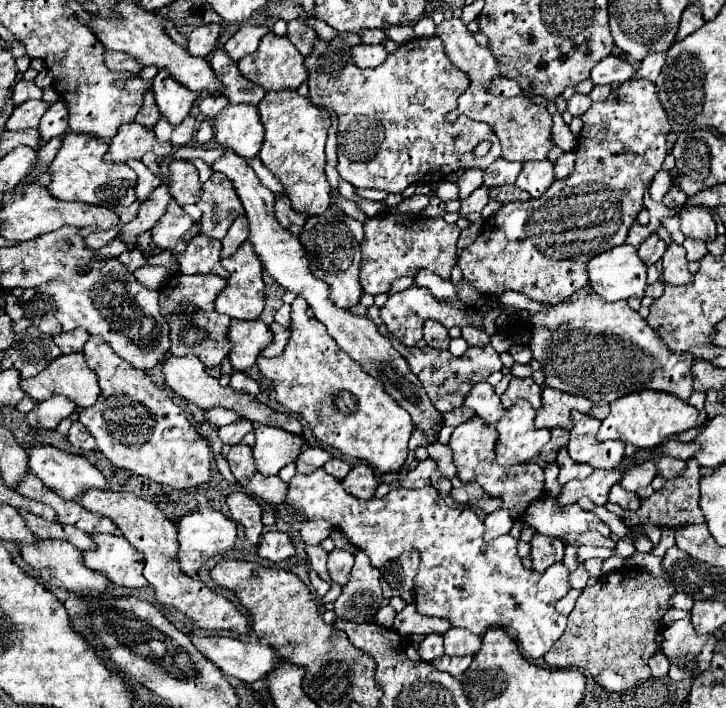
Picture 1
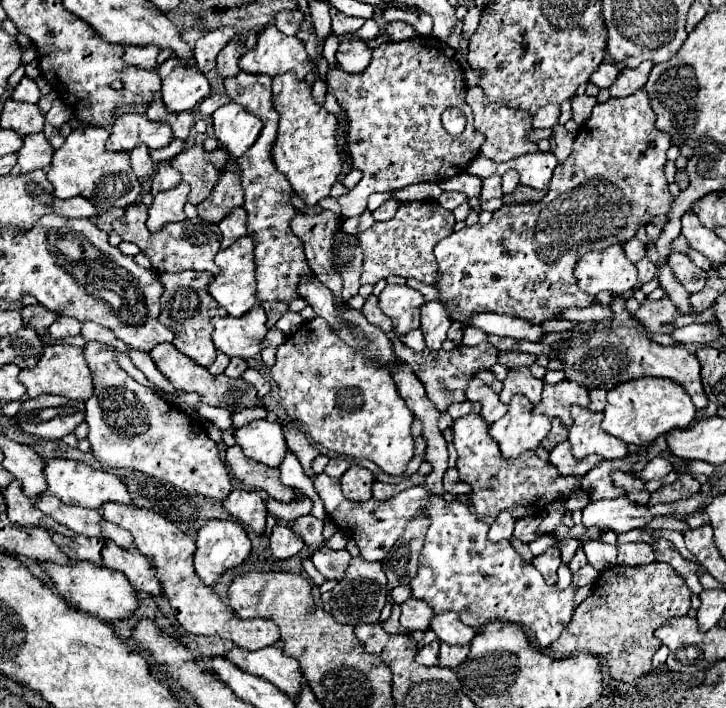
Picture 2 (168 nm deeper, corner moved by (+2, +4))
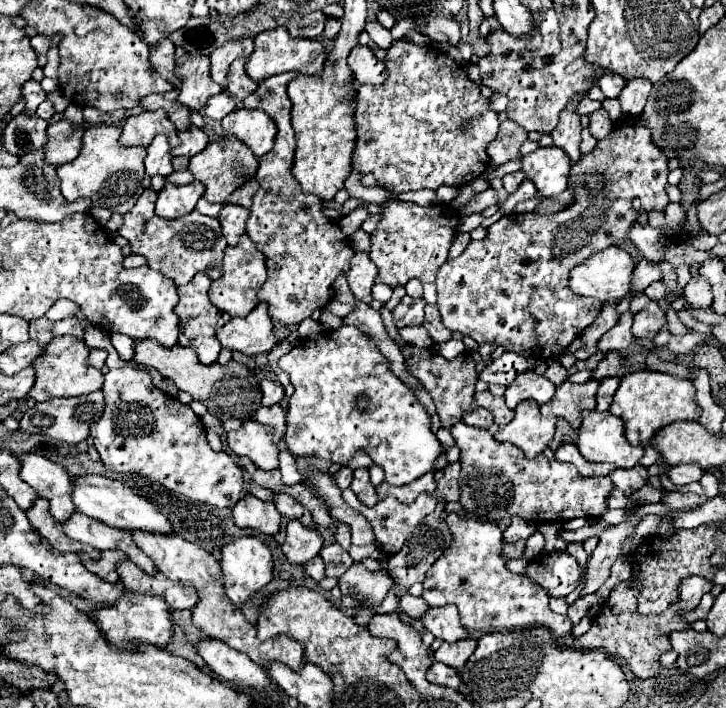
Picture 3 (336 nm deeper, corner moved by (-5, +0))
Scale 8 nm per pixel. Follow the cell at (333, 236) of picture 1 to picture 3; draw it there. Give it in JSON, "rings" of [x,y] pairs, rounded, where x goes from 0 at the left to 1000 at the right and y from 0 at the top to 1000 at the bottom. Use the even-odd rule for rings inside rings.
{"rings":[[[489,357],[489,363],[483,366],[483,383],[478,386],[478,400],[483,405],[483,414],[492,425],[500,428],[511,428],[511,405],[517,400],[519,391],[519,377],[517,371],[508,366],[506,357]]]}

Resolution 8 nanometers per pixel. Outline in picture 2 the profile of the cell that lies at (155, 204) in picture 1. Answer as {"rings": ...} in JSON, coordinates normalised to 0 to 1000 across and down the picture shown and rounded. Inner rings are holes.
{"rings":[[[226,227],[215,239],[215,247],[209,253],[209,270],[207,273],[209,275],[218,275],[223,270],[231,270],[231,267],[242,264],[245,258],[248,258],[248,244],[231,227]]]}

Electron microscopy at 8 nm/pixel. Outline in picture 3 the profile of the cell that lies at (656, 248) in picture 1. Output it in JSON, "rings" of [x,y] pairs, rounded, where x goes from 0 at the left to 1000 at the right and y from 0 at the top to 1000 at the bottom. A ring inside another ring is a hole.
{"rings":[[[902,397],[902,400],[897,400],[886,414],[888,414],[894,422],[908,425],[908,422],[916,422],[916,417],[919,417],[919,405],[913,403],[913,397]]]}

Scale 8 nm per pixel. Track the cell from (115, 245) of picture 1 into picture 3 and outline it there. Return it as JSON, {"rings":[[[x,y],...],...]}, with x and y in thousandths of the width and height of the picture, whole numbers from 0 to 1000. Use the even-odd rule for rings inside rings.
{"rings":[[[211,264],[200,267],[186,292],[169,304],[164,332],[178,340],[186,360],[197,360],[202,366],[202,374],[208,380],[230,388],[244,403],[258,403],[274,383],[288,386],[288,391],[293,394],[293,386],[304,377],[307,352],[313,349],[302,312],[271,298],[263,298],[247,309],[225,309],[213,304],[213,284],[216,270]]]}

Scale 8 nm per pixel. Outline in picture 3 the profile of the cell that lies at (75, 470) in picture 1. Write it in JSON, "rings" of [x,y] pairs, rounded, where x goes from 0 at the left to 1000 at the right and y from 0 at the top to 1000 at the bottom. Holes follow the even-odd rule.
{"rings":[[[117,671],[103,677],[103,694],[101,694],[101,710],[106,722],[112,722],[120,730],[128,730],[150,744],[169,747],[169,750],[202,750],[202,753],[222,753],[222,756],[236,756],[238,742],[236,736],[216,722],[211,710],[202,705],[186,699],[178,688],[172,688],[167,679],[156,679],[139,671]]]}

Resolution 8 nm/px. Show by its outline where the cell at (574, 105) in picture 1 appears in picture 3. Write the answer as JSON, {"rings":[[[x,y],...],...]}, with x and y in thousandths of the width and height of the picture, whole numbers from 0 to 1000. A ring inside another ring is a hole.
{"rings":[[[822,154],[811,162],[811,185],[822,199],[833,196],[844,185],[844,171],[833,154]]]}

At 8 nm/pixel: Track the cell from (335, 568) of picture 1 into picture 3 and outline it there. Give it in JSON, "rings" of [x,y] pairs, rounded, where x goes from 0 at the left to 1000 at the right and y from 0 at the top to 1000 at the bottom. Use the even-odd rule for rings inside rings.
{"rings":[[[467,767],[445,773],[439,784],[448,795],[448,812],[450,815],[464,815],[467,818],[478,806],[478,801],[483,801],[483,795],[486,795],[481,781]]]}

